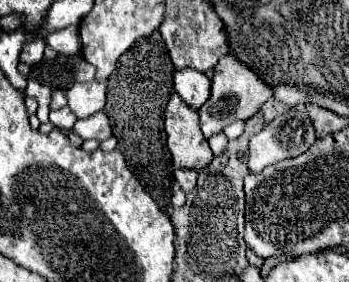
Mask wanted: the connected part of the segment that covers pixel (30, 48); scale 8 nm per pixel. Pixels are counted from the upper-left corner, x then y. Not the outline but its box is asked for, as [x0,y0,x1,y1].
[20,39,46,65]

